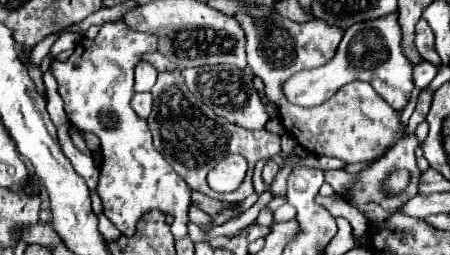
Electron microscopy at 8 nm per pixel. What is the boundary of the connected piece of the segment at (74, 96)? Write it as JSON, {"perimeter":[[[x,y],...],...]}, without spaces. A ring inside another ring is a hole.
{"perimeter":[[[121,18],[103,24],[95,40],[81,40],[67,62],[55,60],[51,64],[53,76],[59,84],[59,94],[65,100],[67,118],[79,130],[93,132],[101,140],[103,158],[99,168],[99,196],[103,200],[103,214],[121,230],[123,236],[135,234],[139,218],[151,210],[175,216],[189,214],[191,206],[191,188],[153,148],[147,120],[139,118],[129,106],[135,94],[133,70],[143,62],[147,52],[157,52],[157,40],[155,34],[127,30],[127,24]],[[155,194],[173,196],[155,198]]]}

